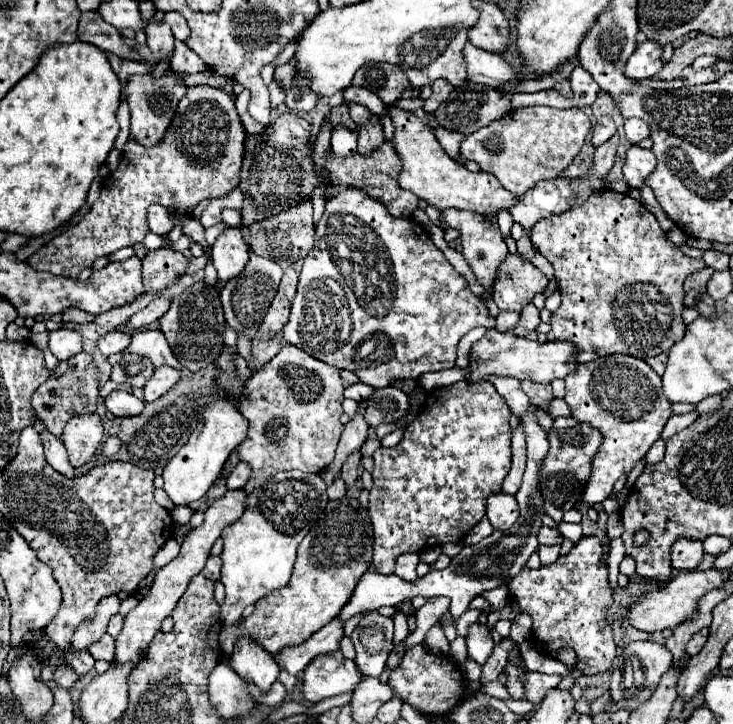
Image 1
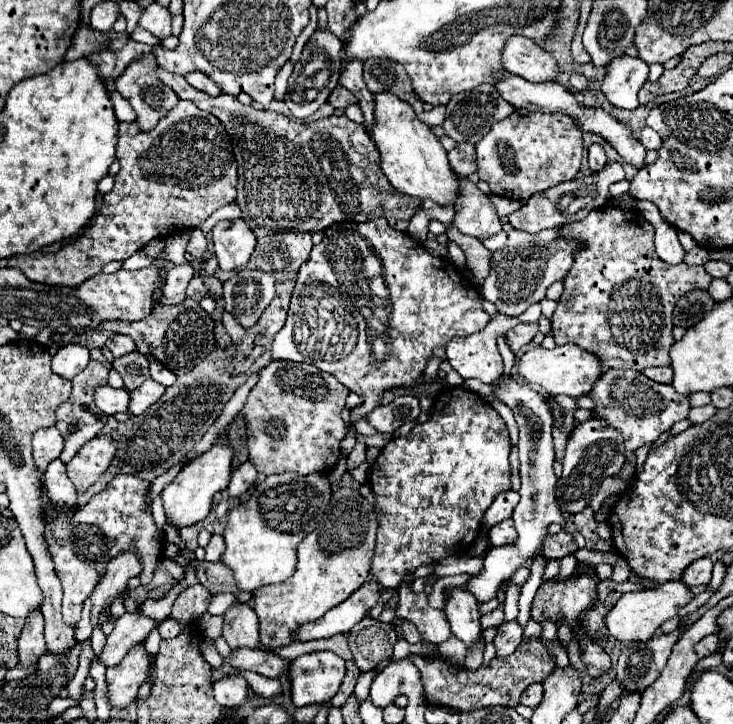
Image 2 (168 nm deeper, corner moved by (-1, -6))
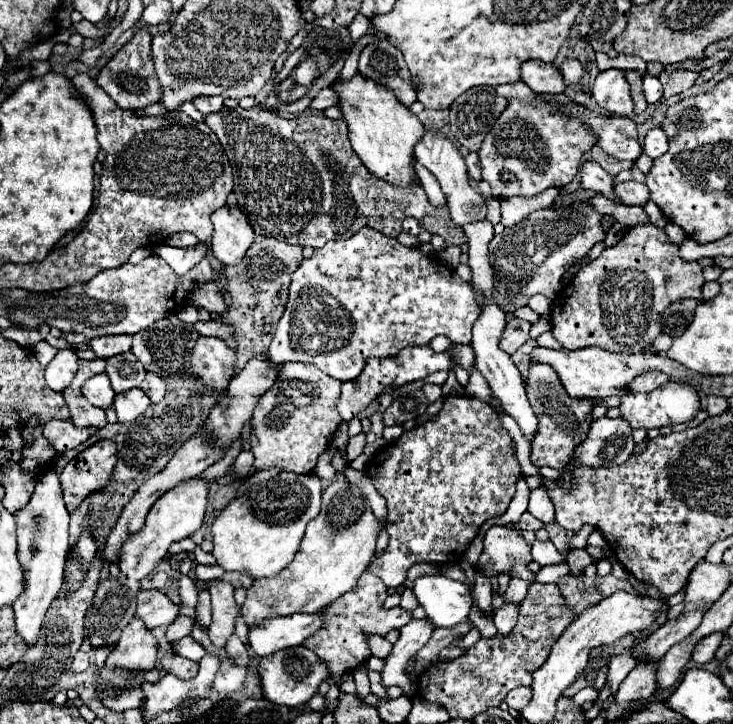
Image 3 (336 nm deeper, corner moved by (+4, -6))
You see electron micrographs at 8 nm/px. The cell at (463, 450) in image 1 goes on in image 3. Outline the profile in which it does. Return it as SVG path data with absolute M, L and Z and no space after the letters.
M447 397L443 409L433 421L403 433L399 439L375 453L367 463L365 473L371 477L377 493L385 497L389 511L389 547L381 557L373 559L369 571L387 587L399 587L403 585L409 567L415 563L459 563L469 543L479 533L479 527L487 519L499 517L507 511L507 505L515 495L515 483L521 477L521 465L507 429L501 425L499 415L489 403L477 397Z

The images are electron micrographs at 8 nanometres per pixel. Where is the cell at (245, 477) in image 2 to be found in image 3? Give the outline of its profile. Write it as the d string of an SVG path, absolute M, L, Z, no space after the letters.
M241 451L233 465L235 465L235 475L245 477L247 471L253 467L253 453L251 451Z

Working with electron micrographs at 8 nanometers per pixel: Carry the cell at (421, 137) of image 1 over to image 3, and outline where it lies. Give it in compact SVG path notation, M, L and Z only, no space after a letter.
M361 73L353 75L351 79L337 79L333 89L339 97L339 109L343 113L343 119L349 127L351 147L365 163L365 167L373 175L399 187L417 183L417 175L413 169L413 149L425 133L425 127L421 125L417 115L401 105L397 97L393 97L393 91L389 91L389 87L369 77L363 77Z

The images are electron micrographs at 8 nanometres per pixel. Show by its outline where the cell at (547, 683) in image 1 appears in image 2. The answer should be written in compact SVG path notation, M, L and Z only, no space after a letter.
M534 683L534 685L530 685L530 687L522 693L520 703L522 703L522 705L528 705L528 707L536 707L536 705L542 701L542 697L544 697L544 687L542 687L542 683Z

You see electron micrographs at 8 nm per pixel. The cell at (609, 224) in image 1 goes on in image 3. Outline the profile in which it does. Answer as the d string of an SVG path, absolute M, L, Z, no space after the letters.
M651 223L631 227L613 249L605 249L589 265L583 265L577 275L559 291L551 311L551 333L565 349L571 351L583 347L601 347L623 353L643 353L649 351L649 345L661 333L661 313L679 299L703 301L703 283L705 279L701 265L697 261L683 261L679 257L679 245L669 241L665 229L659 229Z

